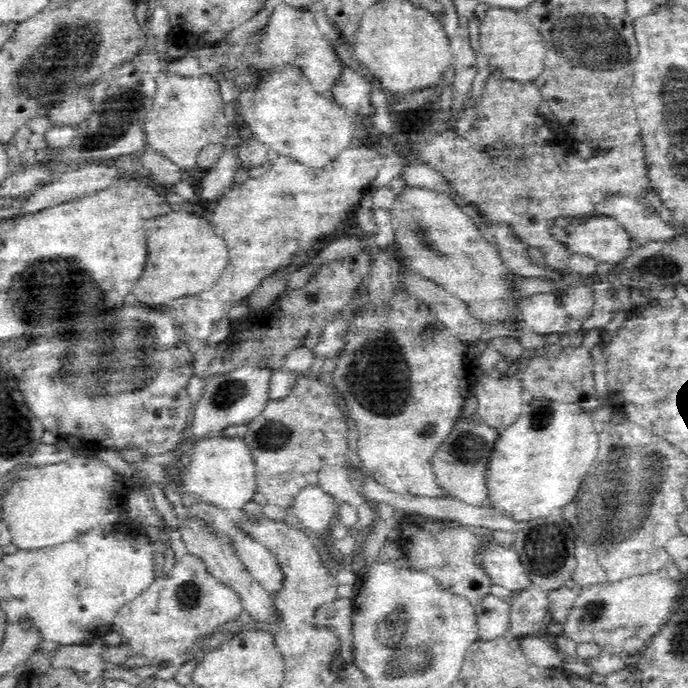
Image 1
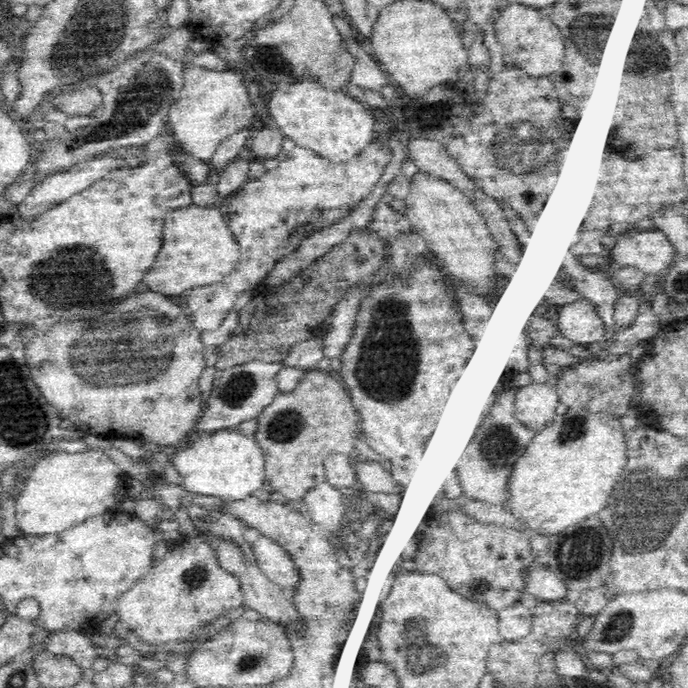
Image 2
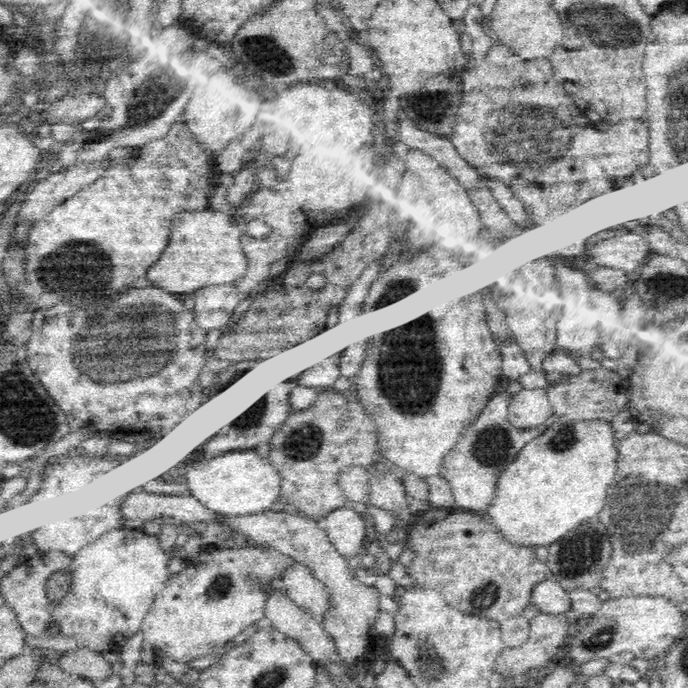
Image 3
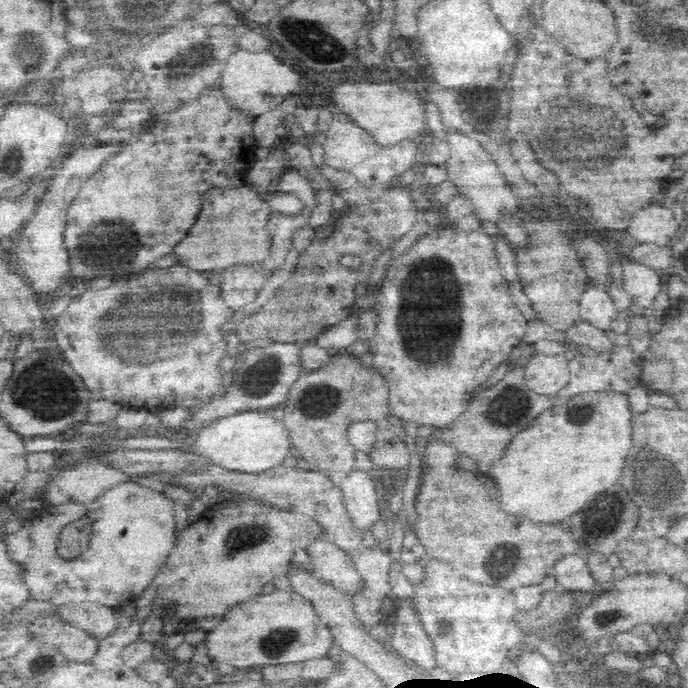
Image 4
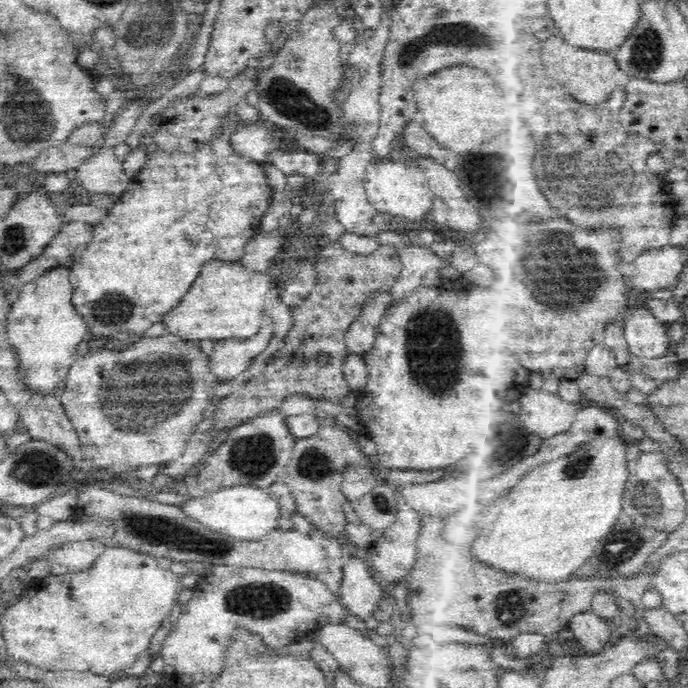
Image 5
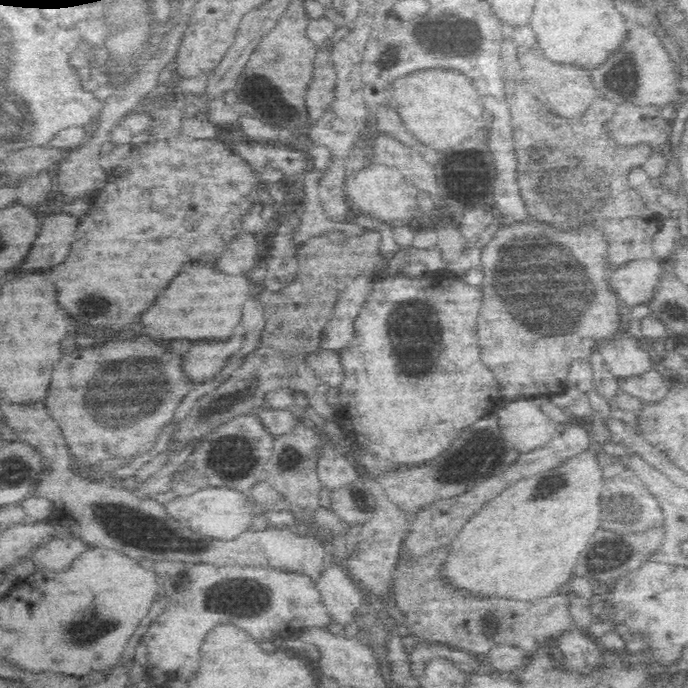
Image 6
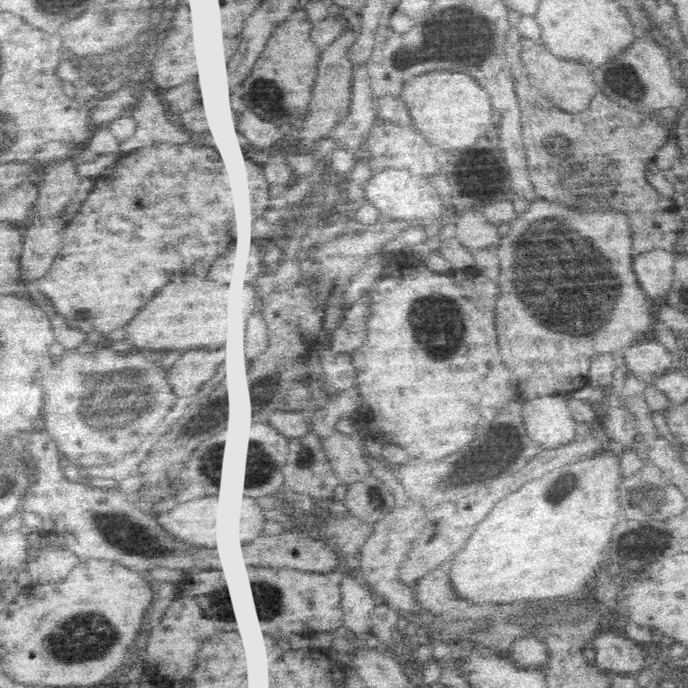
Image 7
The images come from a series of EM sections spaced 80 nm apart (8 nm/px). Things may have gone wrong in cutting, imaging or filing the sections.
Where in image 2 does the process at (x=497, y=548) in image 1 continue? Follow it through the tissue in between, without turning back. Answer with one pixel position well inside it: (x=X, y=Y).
(x=544, y=585)

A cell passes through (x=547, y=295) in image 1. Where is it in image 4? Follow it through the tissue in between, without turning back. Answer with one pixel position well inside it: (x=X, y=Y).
(x=597, y=307)

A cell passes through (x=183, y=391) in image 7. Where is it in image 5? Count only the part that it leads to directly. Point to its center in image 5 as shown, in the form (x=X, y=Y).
(x=231, y=358)

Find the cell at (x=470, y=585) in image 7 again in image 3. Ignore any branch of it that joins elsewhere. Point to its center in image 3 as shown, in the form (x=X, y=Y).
(x=558, y=482)

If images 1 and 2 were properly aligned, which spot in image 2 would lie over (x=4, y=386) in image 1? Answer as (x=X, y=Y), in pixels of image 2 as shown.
(x=20, y=373)

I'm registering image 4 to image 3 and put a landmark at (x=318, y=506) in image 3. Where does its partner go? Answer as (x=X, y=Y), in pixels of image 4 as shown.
(x=334, y=467)

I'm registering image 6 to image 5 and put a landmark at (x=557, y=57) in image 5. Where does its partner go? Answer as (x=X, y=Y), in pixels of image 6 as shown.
(x=536, y=72)

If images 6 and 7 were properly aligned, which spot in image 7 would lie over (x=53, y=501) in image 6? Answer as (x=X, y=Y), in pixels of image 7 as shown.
(x=48, y=513)

